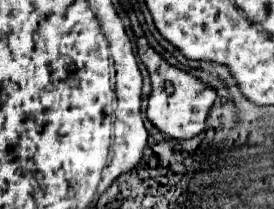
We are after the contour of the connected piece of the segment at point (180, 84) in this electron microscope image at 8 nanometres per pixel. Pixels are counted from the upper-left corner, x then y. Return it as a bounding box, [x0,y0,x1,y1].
[138,32,216,140]

